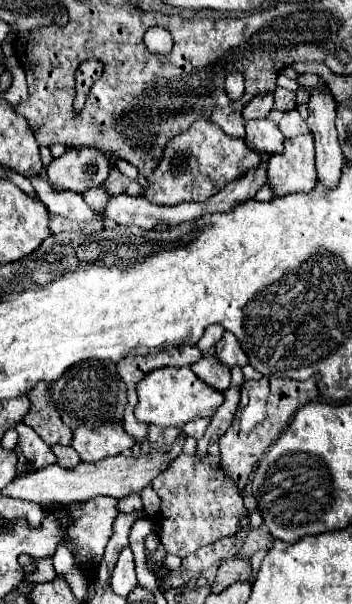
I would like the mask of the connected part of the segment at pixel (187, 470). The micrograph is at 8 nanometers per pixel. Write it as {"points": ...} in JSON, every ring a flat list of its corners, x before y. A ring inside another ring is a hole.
{"points":[[182,453,172,461,168,471,160,473,152,481,152,487,162,499,160,517,156,519,158,537,166,547,166,553,178,555,182,559,190,553,196,553,204,545,234,535,238,531,240,511,246,511,236,483,228,479,224,467,212,463,208,457]]}

